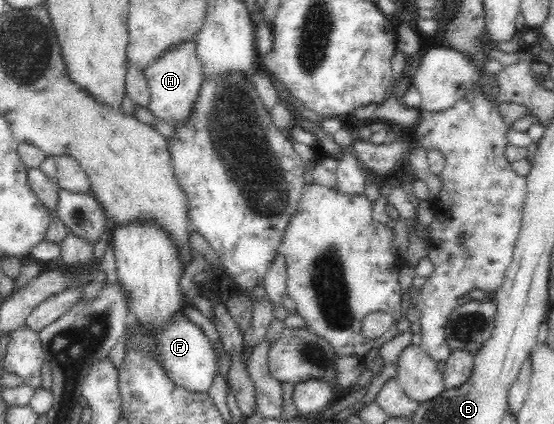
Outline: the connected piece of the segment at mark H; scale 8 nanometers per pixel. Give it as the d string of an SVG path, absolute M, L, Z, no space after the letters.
M196 39L179 41L171 45L144 70L150 91L150 101L147 107L156 117L167 121L171 126L186 121L201 88L201 82L204 80L201 61L197 57L195 48Z

